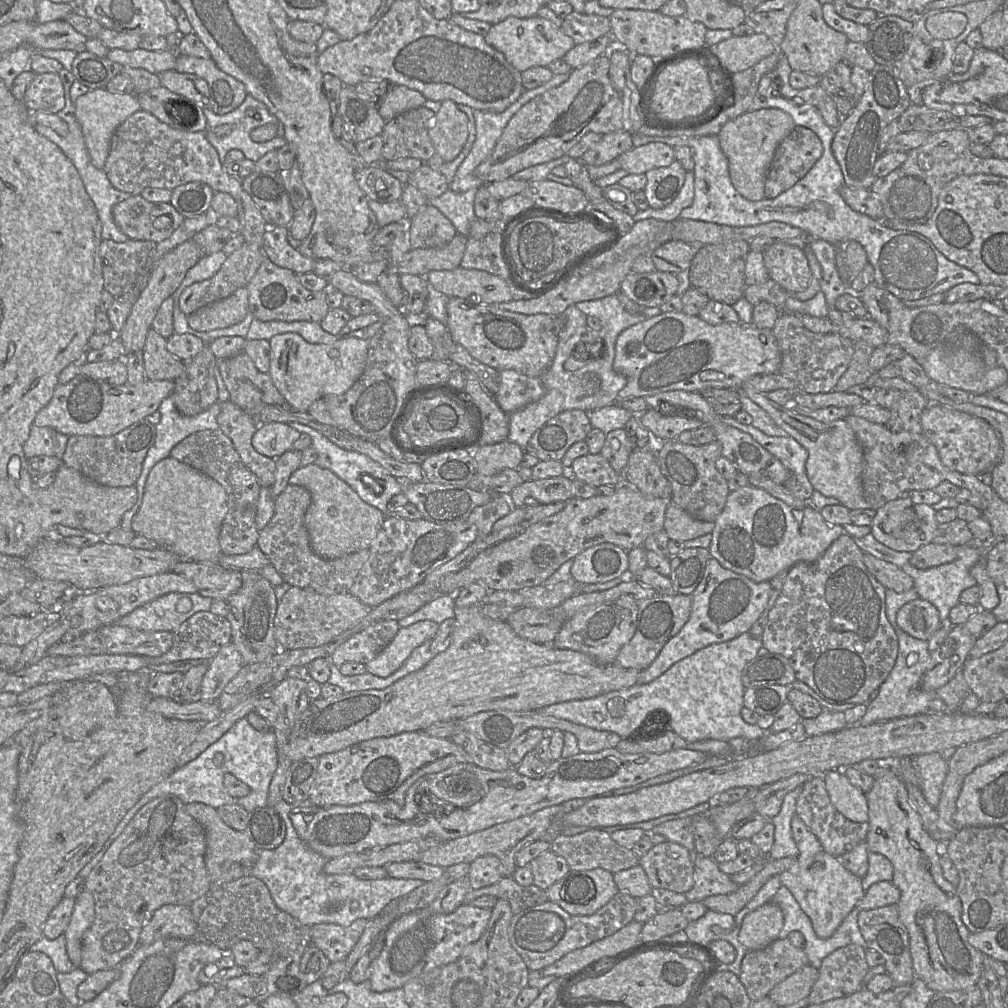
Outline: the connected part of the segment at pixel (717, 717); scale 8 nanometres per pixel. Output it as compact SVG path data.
M745 632L741 635L739 635L738 637L733 638L729 641L710 644L710 645L706 646L705 648L702 648L702 649L696 651L694 654L692 654L692 655L678 661L674 665L672 665L666 672L664 672L661 676L659 676L655 680L651 681L650 683L642 684L642 685L635 684L629 688L612 691L612 692L609 692L607 694L603 694L603 695L600 695L600 696L597 696L594 698L581 699L581 700L571 700L571 701L556 703L556 704L552 704L549 706L539 708L537 710L530 710L530 711L537 711L538 713L540 713L542 715L553 716L553 717L559 718L559 719L565 719L565 720L568 720L570 722L584 725L584 726L587 726L587 727L590 727L590 728L596 729L596 730L614 732L621 737L621 740L626 740L629 737L632 738L631 734L634 734L637 731L638 732L635 736L637 736L637 735L641 736L641 733L639 730L643 726L643 724L645 722L650 721L652 719L655 719L657 717L667 718L669 720L669 725L670 725L668 728L671 728L680 737L685 739L685 741L687 743L709 740L709 739L728 742L729 740L731 740L733 738L737 738L737 737L745 738L748 740L758 740L758 739L761 739L763 736L765 736L769 730L762 729L758 724L749 724L748 722L746 722L743 719L741 711L744 707L744 694L745 694L745 691L747 688L745 688L743 683L742 683L741 674L742 674L742 671L743 671L744 667L746 666L746 664L749 661L753 660L758 655L759 651L762 648L763 648L762 638L755 638L751 635L750 632Z

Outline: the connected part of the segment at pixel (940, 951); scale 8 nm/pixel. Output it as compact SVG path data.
M883 764L874 777L871 790L866 793L869 807L869 832L866 842L869 852L885 856L893 865L892 883L900 890L897 903L899 918L910 940L910 953L915 976L935 992L959 991L973 988L982 974L984 953L970 945L969 929L962 921L962 902L956 888L947 881L940 864L941 847L925 830L921 818L912 806L905 782L889 764Z

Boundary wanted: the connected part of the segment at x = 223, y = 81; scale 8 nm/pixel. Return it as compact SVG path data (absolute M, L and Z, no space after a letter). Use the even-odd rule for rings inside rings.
M176 54L175 68L180 73L190 73L204 79L209 89L208 107L223 115L238 108L248 95L242 82L221 71L209 58Z

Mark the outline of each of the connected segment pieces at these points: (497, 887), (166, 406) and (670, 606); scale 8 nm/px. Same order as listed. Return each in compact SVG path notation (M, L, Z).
M504 877L492 885L470 890L465 896L464 903L470 904L474 899L485 895L507 900L513 915L548 900L546 890L535 884L521 886L513 877Z
M168 396L162 400L157 410L160 413L161 418L160 418L160 422L157 425L155 425L155 428L156 428L155 442L153 446L148 450L145 456L145 459L142 465L141 474L134 485L137 490L137 499L135 504L123 514L121 523L119 525L121 529L125 531L132 530L131 521L142 503L146 479L149 475L150 470L153 468L153 466L159 461L161 461L162 459L170 457L170 452L172 448L175 445L177 445L179 442L181 442L183 439L188 437L189 435L202 430L219 429L217 417L220 413L220 404L221 403L219 402L215 402L208 409L206 409L205 411L195 416L185 416L178 412L172 396Z
M656 595L638 602L637 627L632 639L619 651L615 663L623 668L647 669L657 658L664 645L675 636L689 620L692 610L691 596Z

